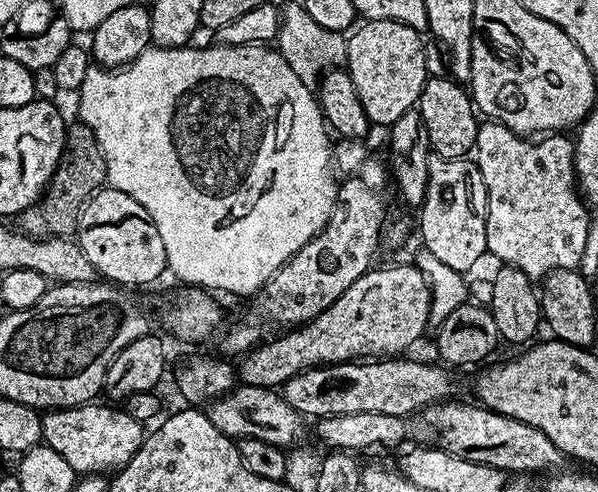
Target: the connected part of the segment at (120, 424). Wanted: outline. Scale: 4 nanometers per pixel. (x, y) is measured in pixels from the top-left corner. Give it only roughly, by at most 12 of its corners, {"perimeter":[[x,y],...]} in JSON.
{"perimeter":[[108,403],[54,408],[41,439],[78,474],[113,474],[146,429]]}

